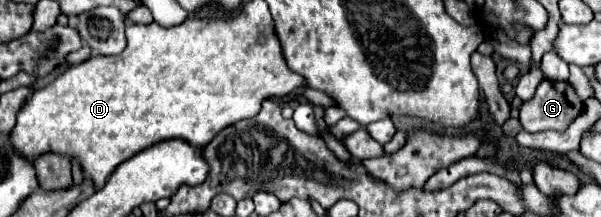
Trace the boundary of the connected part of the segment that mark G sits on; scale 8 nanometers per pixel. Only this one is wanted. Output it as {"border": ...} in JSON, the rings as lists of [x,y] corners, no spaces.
{"border":[[[544,79],[530,101],[520,107],[520,123],[526,131],[564,131],[584,111],[584,101],[568,81]]]}

